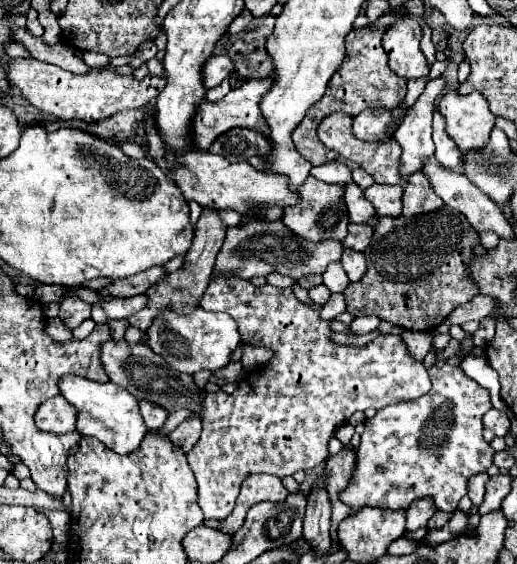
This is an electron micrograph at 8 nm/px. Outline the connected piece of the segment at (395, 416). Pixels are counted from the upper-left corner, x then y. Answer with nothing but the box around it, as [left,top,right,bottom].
[341,366,495,516]

